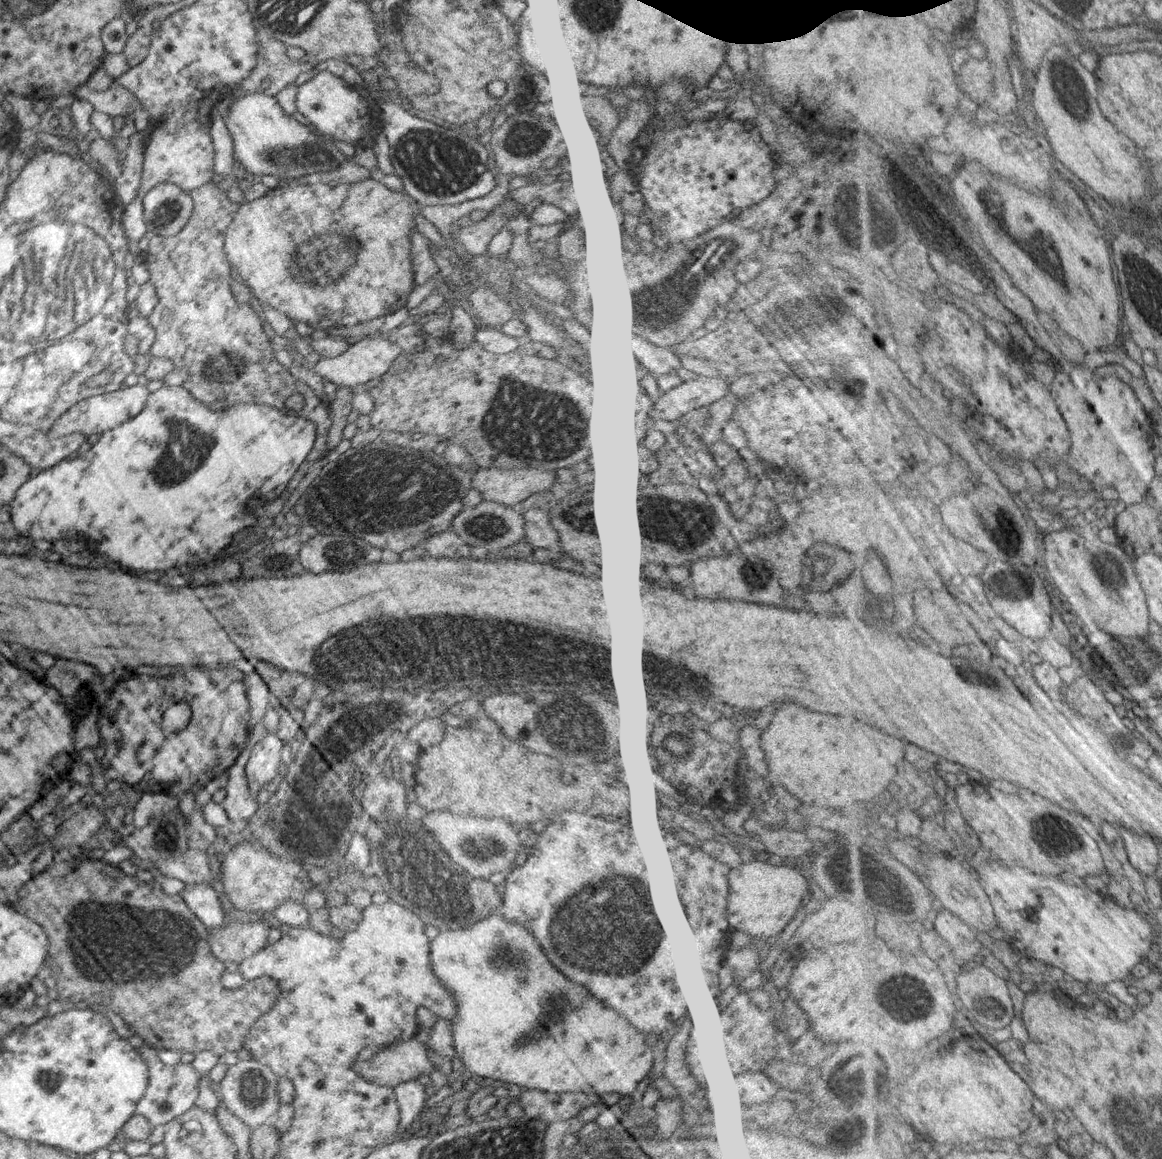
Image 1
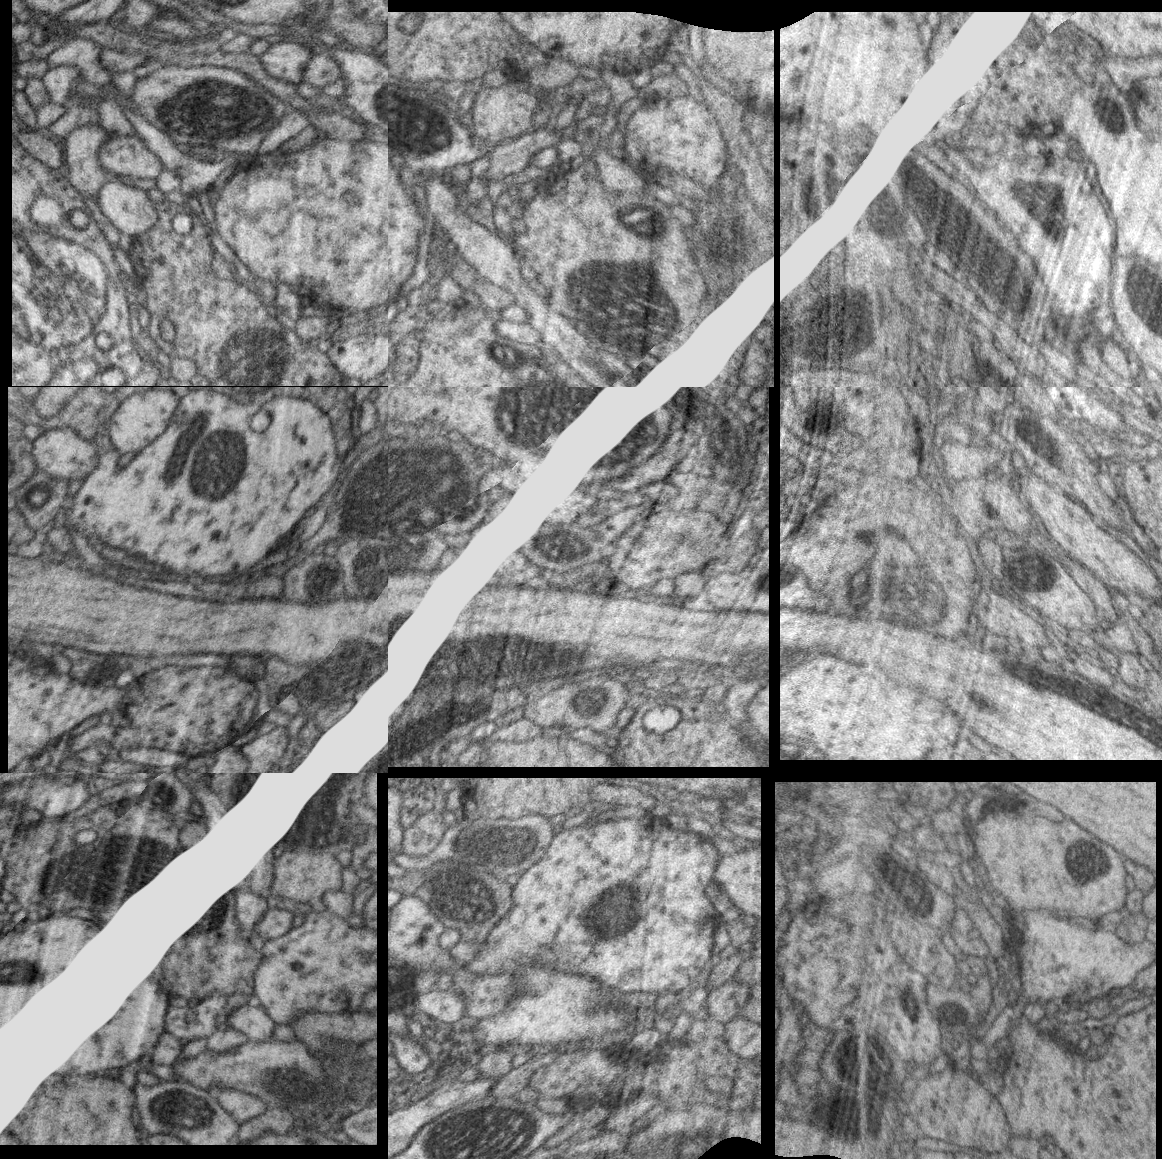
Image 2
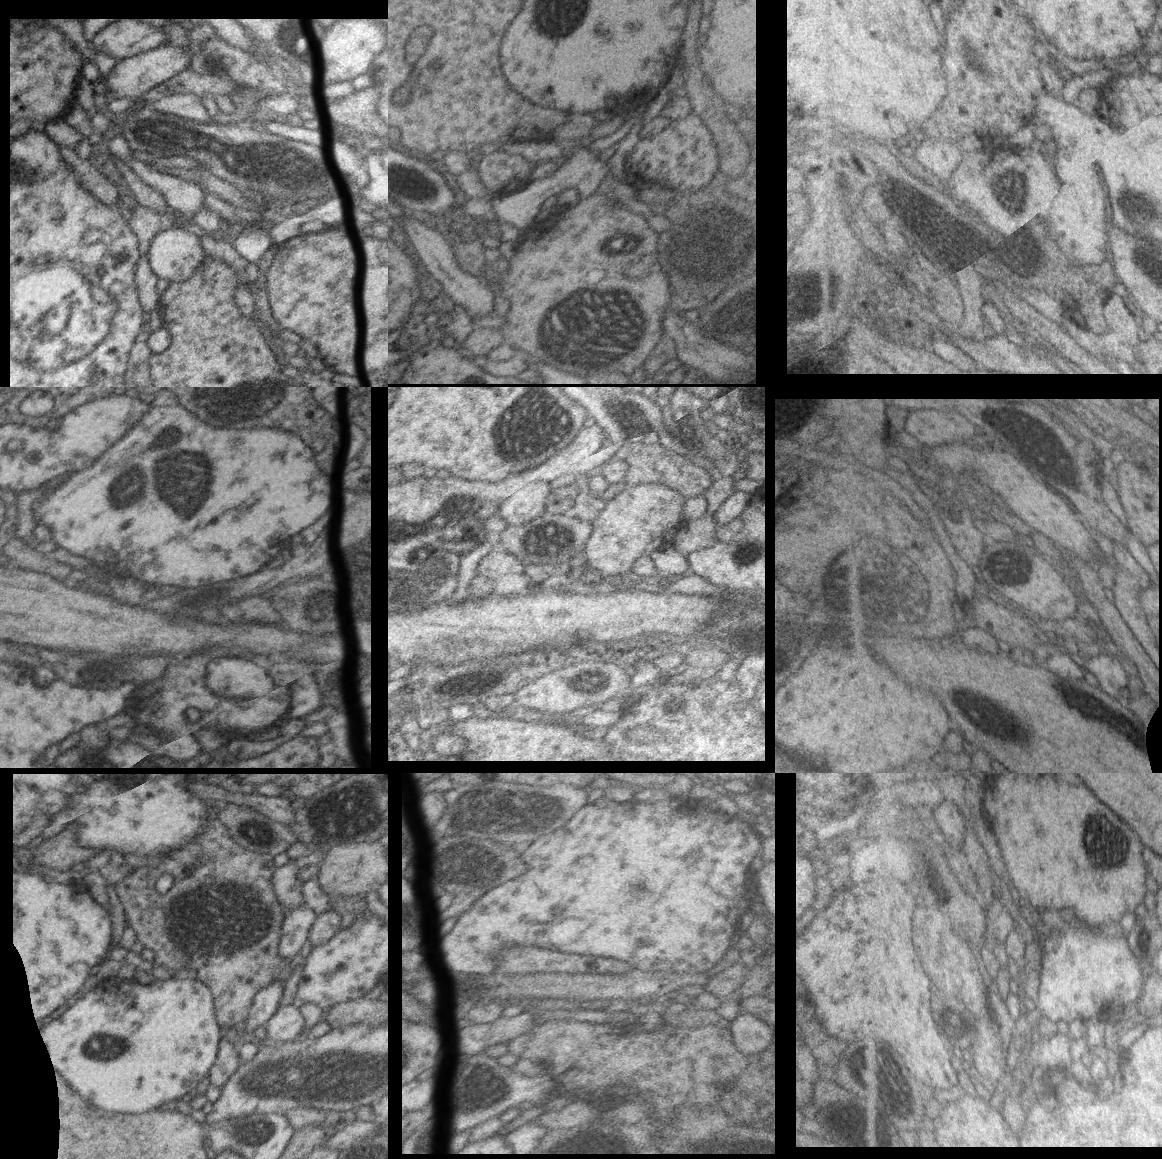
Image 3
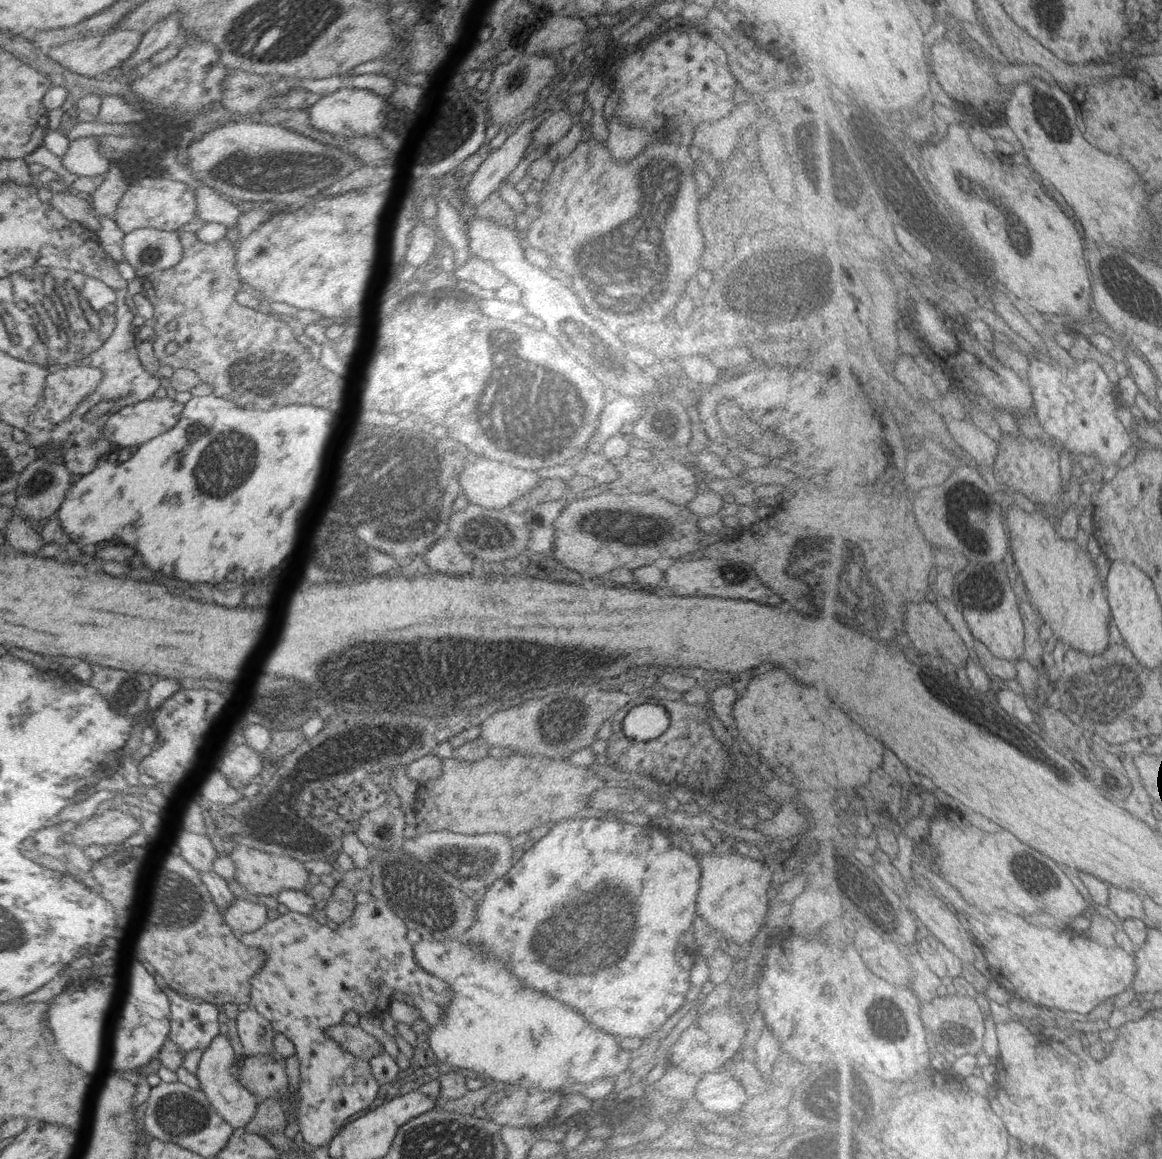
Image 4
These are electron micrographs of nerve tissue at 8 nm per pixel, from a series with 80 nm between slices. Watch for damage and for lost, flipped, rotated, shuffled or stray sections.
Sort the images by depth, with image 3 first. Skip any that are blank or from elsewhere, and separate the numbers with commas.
3, 2, 4, 1

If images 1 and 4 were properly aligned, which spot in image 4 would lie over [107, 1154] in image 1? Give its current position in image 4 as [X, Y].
[141, 1081]

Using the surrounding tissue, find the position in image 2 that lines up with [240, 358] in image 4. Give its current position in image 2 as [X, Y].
[228, 344]

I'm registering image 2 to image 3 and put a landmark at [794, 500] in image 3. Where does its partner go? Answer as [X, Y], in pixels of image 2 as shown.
[833, 507]

